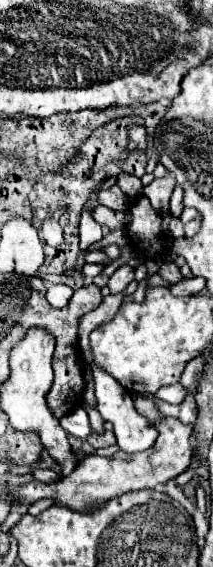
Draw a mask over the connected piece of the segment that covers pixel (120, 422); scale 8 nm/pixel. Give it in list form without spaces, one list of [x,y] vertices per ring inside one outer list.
[[[92,367],[94,369],[94,387],[96,387],[96,409],[100,411],[100,415],[110,421],[116,429],[116,439],[118,439],[118,447],[124,451],[124,453],[136,453],[136,451],[146,451],[154,445],[156,437],[158,437],[158,431],[156,427],[144,419],[144,415],[140,415],[136,409],[134,409],[133,401],[131,399],[130,392],[126,390],[114,377],[110,377],[106,371],[98,369],[98,367]]]

